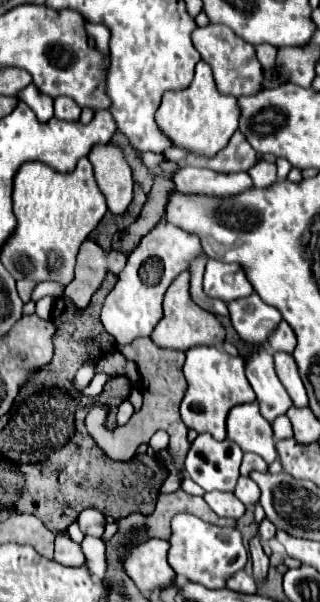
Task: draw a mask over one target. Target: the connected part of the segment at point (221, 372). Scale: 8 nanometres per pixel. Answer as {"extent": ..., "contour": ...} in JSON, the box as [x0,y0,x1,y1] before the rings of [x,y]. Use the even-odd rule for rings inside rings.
{"extent":[181,346,255,440],"contour":[[[193,346],[187,352],[185,362],[185,378],[187,378],[187,392],[181,404],[181,418],[187,428],[195,430],[197,434],[209,432],[217,440],[227,436],[225,420],[233,406],[255,402],[255,392],[245,376],[245,360],[241,356],[229,356],[225,350],[215,346]]]}

